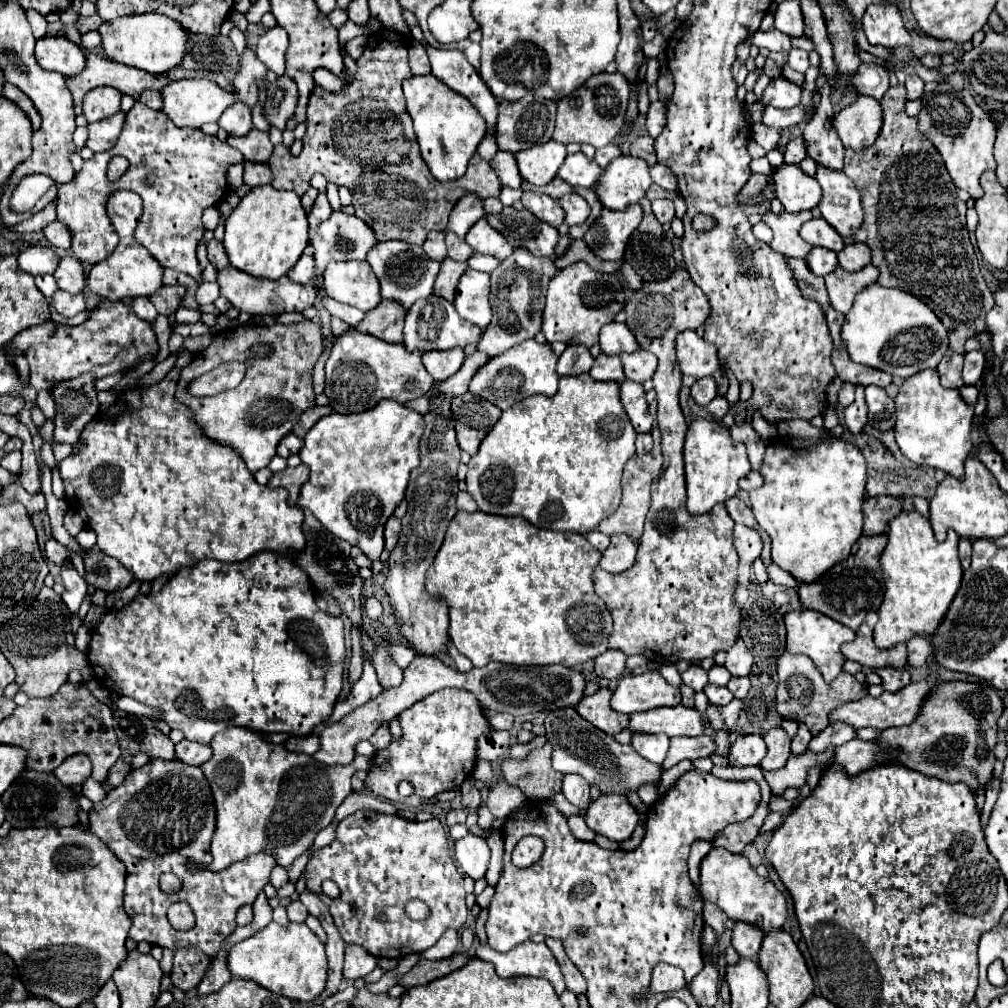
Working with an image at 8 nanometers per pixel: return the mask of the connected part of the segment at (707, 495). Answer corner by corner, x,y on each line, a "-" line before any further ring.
696,418
688,426
684,442
684,472
686,472
686,494
688,494
686,508
690,514
700,516
736,494
738,480
750,472
750,462
746,448
742,444
732,442
726,426
714,420

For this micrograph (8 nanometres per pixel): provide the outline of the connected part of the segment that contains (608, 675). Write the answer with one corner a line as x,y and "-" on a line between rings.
606,650
594,660
594,674
606,680
618,680
626,672
626,656
620,650

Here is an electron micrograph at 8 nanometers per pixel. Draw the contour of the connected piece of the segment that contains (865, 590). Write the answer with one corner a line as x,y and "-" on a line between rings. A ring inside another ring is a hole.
862,536
856,542
856,550
842,562
834,564
826,574
822,574
816,582
810,584
798,584
798,594
802,600
802,606
808,610
816,610
820,614
826,614
834,618
836,622
842,622
850,626
852,630
858,630
864,622
868,612
876,612
882,604
884,596
884,580
880,572
880,552
886,546
886,536

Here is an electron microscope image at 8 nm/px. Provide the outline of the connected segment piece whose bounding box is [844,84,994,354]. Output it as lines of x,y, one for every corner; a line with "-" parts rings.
898,84
890,88
882,98
884,124
874,146
868,146
866,150
858,152
846,150
844,174
852,178
852,182
862,194
864,222
858,232
854,232
852,236
844,236
844,242
846,244
864,242
866,246
870,246
872,264
880,268
878,284
904,290
926,302
934,310
934,314
942,320
942,324
948,328
950,348
956,354
966,354
964,344
968,338
982,334
982,330
986,328
984,318
988,310
994,306
994,298
986,280
980,274
978,258
968,238
966,204
958,200
956,186
948,176
942,156
930,144
930,140
926,140
926,136
918,132
916,118
908,118
904,114
904,102
906,102
904,86

